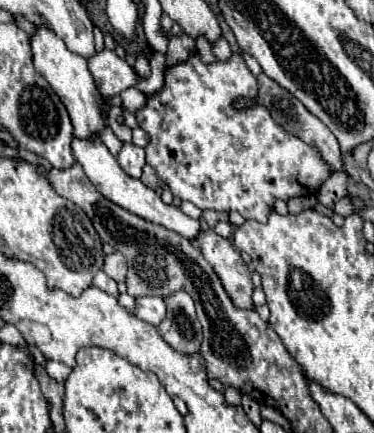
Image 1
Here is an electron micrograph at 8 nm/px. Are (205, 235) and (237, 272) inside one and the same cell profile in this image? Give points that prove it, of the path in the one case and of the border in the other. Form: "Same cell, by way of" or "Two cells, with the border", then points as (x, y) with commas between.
Same cell, by way of (211, 256)

